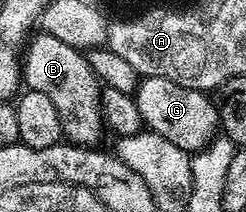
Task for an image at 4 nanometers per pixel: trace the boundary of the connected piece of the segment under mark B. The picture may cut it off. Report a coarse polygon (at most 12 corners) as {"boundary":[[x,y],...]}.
{"boundary":[[36,33],[21,78],[43,92],[62,137],[84,148],[105,130],[101,83],[80,51]]}

